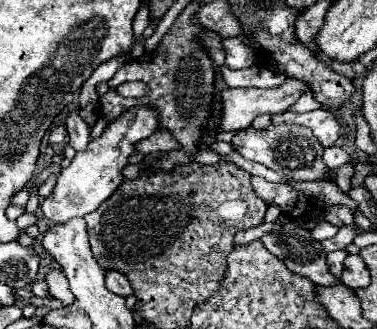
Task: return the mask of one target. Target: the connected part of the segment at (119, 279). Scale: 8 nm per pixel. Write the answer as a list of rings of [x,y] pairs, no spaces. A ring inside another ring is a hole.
[[[108,270],[106,272],[106,286],[116,292],[118,296],[130,296],[132,294],[132,286],[128,282],[128,278],[122,274],[122,272],[116,272],[116,270]]]

